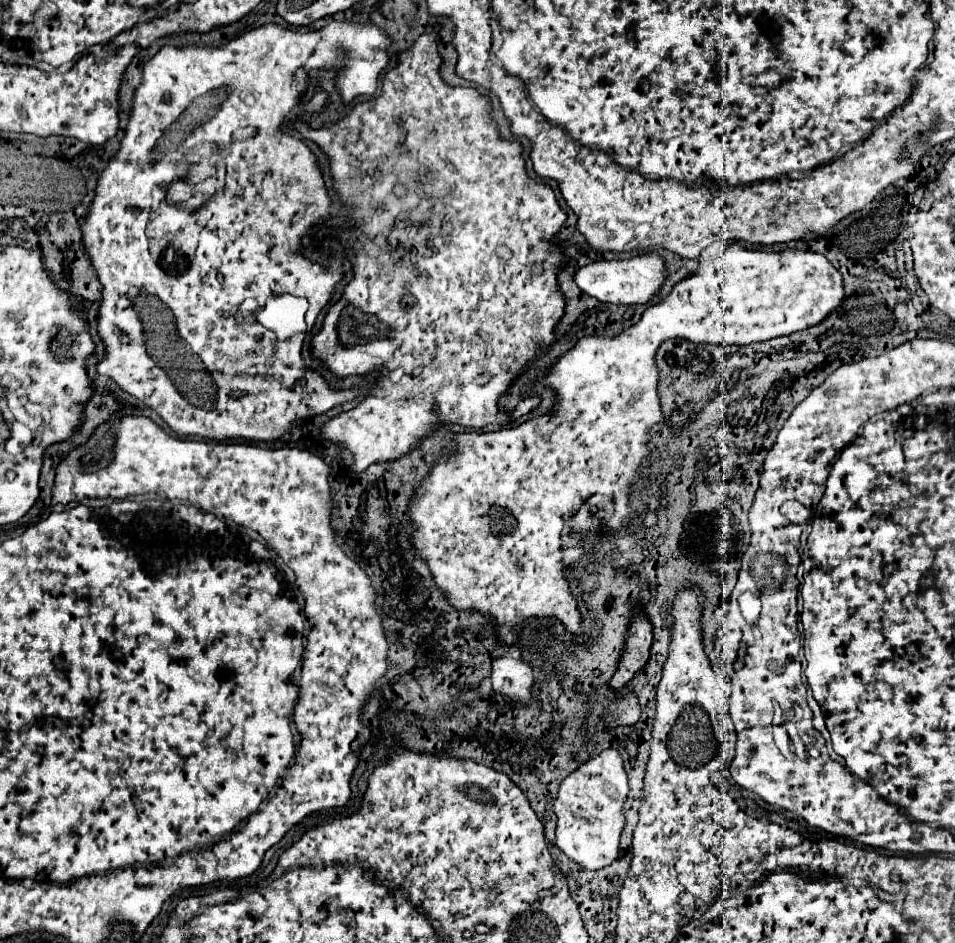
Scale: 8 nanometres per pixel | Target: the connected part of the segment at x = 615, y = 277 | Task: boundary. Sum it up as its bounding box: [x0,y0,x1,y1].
[574,253,666,305]

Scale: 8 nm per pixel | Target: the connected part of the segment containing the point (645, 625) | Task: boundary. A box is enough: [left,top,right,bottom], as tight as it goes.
[610,611,652,691]

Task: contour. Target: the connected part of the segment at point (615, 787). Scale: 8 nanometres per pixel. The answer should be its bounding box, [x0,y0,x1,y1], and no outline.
[554,749,628,869]

